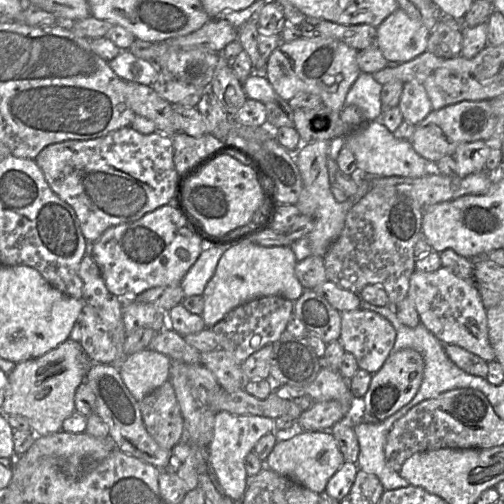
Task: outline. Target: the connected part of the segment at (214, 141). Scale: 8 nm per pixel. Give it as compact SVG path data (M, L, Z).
M178 132L171 138L174 148L174 165L178 174L224 143L210 133L201 137L192 137Z

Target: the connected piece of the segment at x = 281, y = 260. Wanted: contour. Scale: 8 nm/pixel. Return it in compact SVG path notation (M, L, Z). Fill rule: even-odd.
M247 240L228 247L202 294L206 327L212 328L235 307L258 297L276 295L296 301L305 290L295 274L296 263L290 246L261 246Z

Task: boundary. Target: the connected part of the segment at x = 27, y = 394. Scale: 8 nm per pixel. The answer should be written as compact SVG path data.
M67 339L56 348L38 358L17 363L8 374L8 385L1 412L6 416L18 414L25 417L36 436L46 436L61 431L64 420L76 411L74 402L75 392L77 387L85 381L83 355L85 355L85 352L80 342Z

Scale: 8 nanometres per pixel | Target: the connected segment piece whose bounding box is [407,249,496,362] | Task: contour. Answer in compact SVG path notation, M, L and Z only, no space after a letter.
M452 249L440 252L440 258L442 266L436 271L415 269L410 277L407 296L414 302L420 322L443 344L458 345L486 362L496 360L488 337L487 309L472 282L474 263Z

